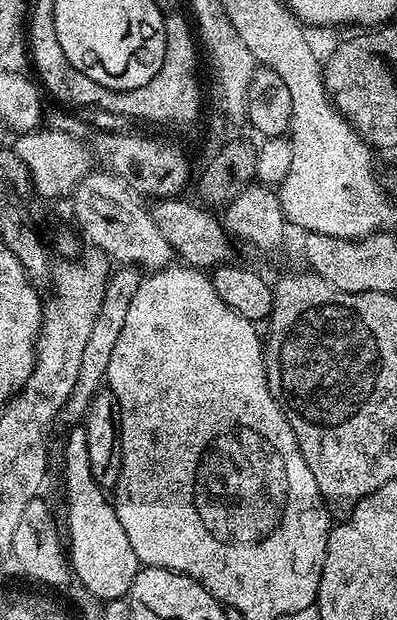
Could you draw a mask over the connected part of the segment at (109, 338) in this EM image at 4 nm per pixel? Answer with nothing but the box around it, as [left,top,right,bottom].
[61,265,140,424]

